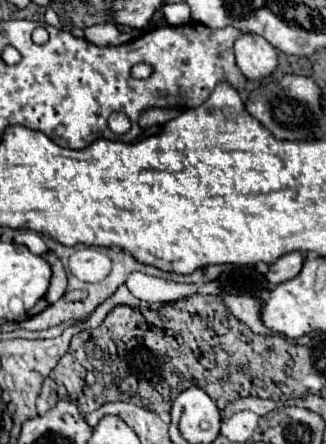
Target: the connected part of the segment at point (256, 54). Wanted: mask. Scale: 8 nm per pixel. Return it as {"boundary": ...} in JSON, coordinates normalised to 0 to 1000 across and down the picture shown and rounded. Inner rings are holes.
{"boundary":[[[742,79],[718,97],[718,124],[730,155],[767,182],[828,173],[853,151],[847,110],[798,79]]]}

